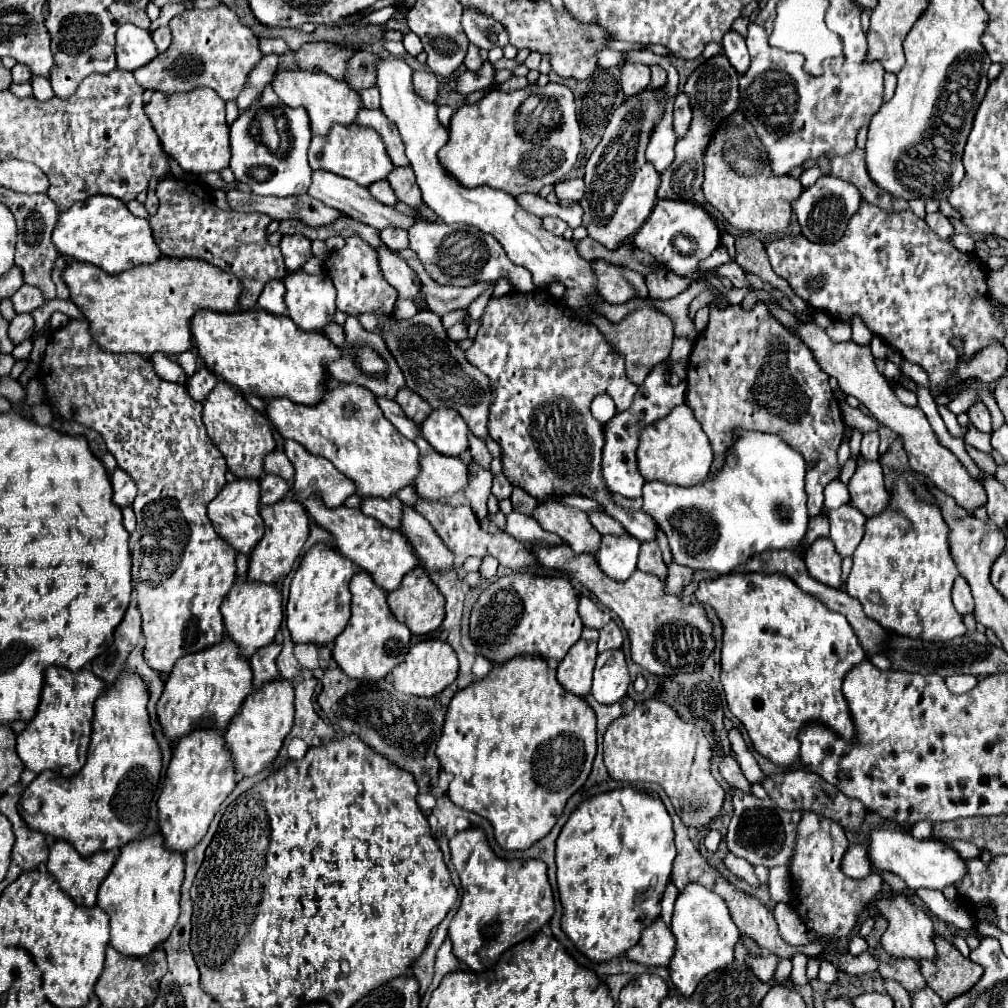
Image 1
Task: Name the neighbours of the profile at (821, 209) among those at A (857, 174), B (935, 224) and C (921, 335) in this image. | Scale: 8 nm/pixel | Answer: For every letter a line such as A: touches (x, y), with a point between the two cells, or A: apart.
A: touches (849, 182)
B: apart
C: touches (841, 235)

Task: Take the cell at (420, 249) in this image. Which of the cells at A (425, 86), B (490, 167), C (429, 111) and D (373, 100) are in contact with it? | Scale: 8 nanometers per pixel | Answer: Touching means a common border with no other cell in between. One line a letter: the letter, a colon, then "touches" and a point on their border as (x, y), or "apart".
A: apart
B: apart
C: touches (498, 241)
D: apart

